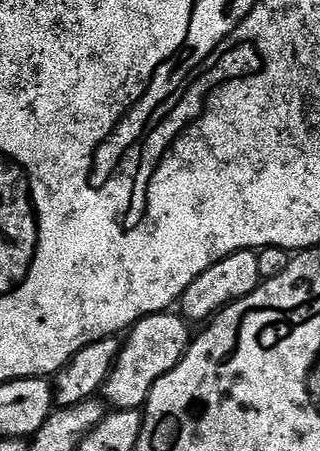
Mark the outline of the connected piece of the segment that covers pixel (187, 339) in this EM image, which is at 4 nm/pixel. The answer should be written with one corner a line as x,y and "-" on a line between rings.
163,312
141,318
129,331
130,339
124,342
118,359
106,378
105,401
114,410
137,410
145,407
156,380
176,368
176,364
185,356
192,341
190,330
191,323
178,312

